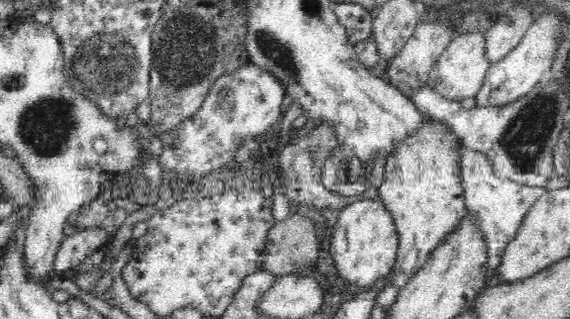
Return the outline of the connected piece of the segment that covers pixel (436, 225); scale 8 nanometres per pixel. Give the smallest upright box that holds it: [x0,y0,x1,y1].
[378,116,466,289]

